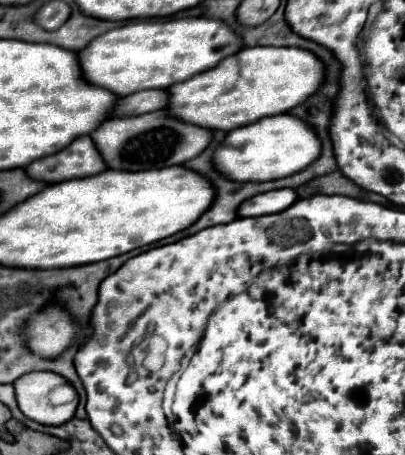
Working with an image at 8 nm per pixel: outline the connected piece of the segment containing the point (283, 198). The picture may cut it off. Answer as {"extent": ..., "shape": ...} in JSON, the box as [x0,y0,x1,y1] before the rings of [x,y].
{"extent":[236,189,296,217],"shape":[[[276,189],[276,191],[268,191],[268,193],[260,193],[254,195],[252,199],[246,199],[236,215],[238,217],[258,217],[258,215],[272,215],[278,211],[284,211],[286,207],[290,207],[296,201],[296,191],[292,189]]]}

